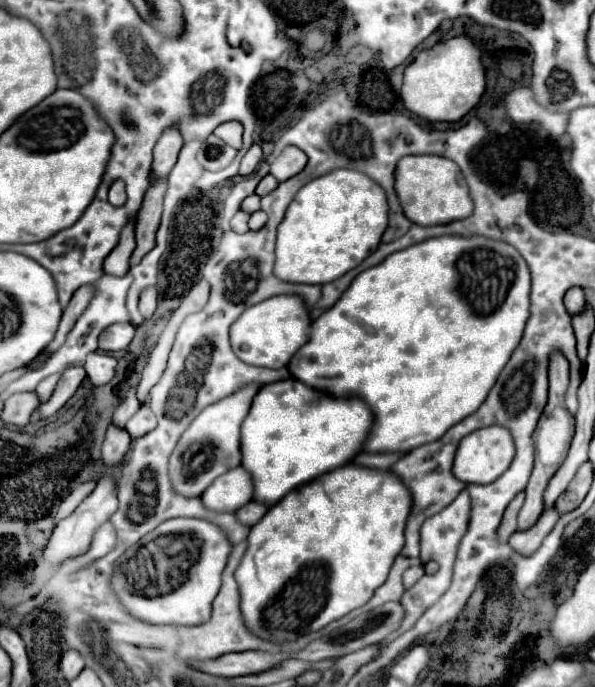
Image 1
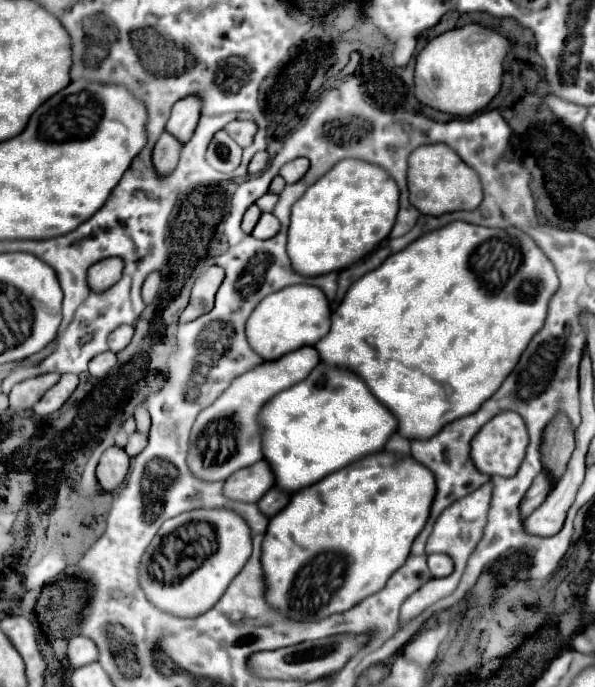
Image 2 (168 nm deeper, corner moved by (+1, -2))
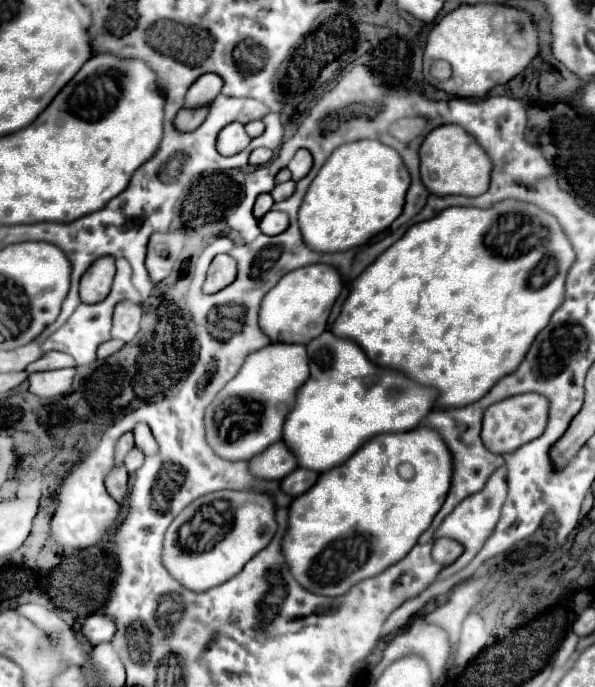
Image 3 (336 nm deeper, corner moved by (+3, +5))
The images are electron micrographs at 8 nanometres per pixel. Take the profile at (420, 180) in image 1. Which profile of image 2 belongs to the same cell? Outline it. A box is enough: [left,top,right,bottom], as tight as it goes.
[407,145,483,217]

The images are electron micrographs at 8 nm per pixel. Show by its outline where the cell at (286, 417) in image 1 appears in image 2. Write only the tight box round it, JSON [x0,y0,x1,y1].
[257,363,397,493]

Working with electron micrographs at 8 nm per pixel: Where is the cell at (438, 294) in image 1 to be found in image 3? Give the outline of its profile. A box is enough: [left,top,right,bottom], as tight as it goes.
[333,200,575,408]

